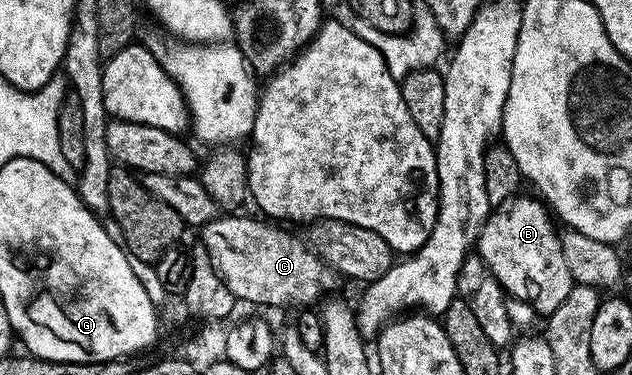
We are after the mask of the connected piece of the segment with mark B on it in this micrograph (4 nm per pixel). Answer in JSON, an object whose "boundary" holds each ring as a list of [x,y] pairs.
{"boundary":[[[514,198],[490,214],[483,225],[481,235],[477,238],[475,249],[491,269],[493,276],[501,282],[501,288],[504,291],[514,299],[522,299],[523,302],[530,303],[534,312],[548,313],[559,309],[559,305],[563,305],[574,294],[573,274],[567,267],[567,257],[561,244],[561,235],[553,228],[555,219],[550,208],[540,198],[521,198]]]}

